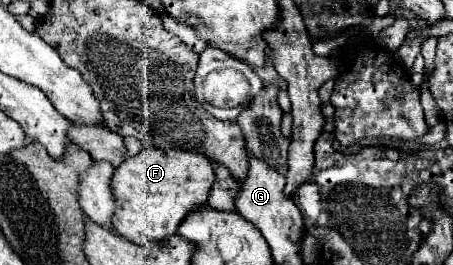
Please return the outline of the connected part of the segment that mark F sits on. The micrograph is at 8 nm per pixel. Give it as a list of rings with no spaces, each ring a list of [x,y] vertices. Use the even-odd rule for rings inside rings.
[[[143,148],[137,156],[127,158],[115,168],[111,178],[111,192],[115,194],[115,214],[111,224],[117,234],[137,244],[155,244],[157,240],[175,234],[183,218],[207,204],[207,192],[215,180],[213,166],[203,154],[187,150],[159,150]]]

